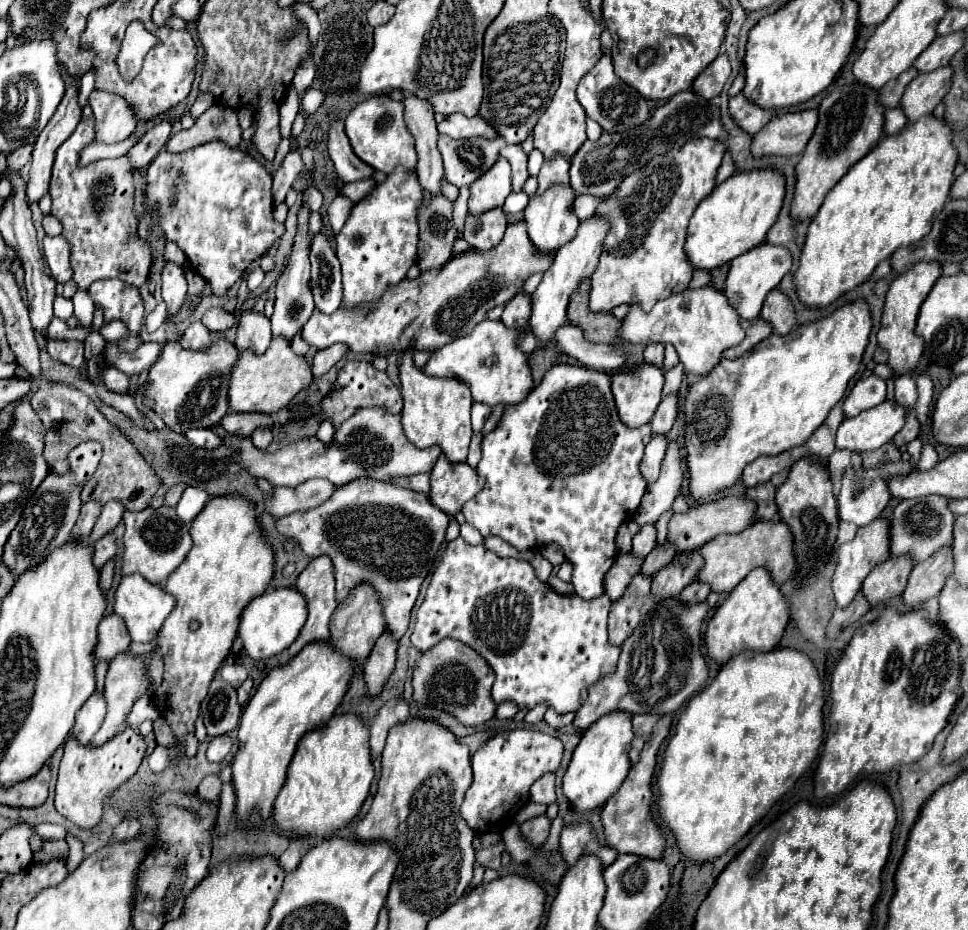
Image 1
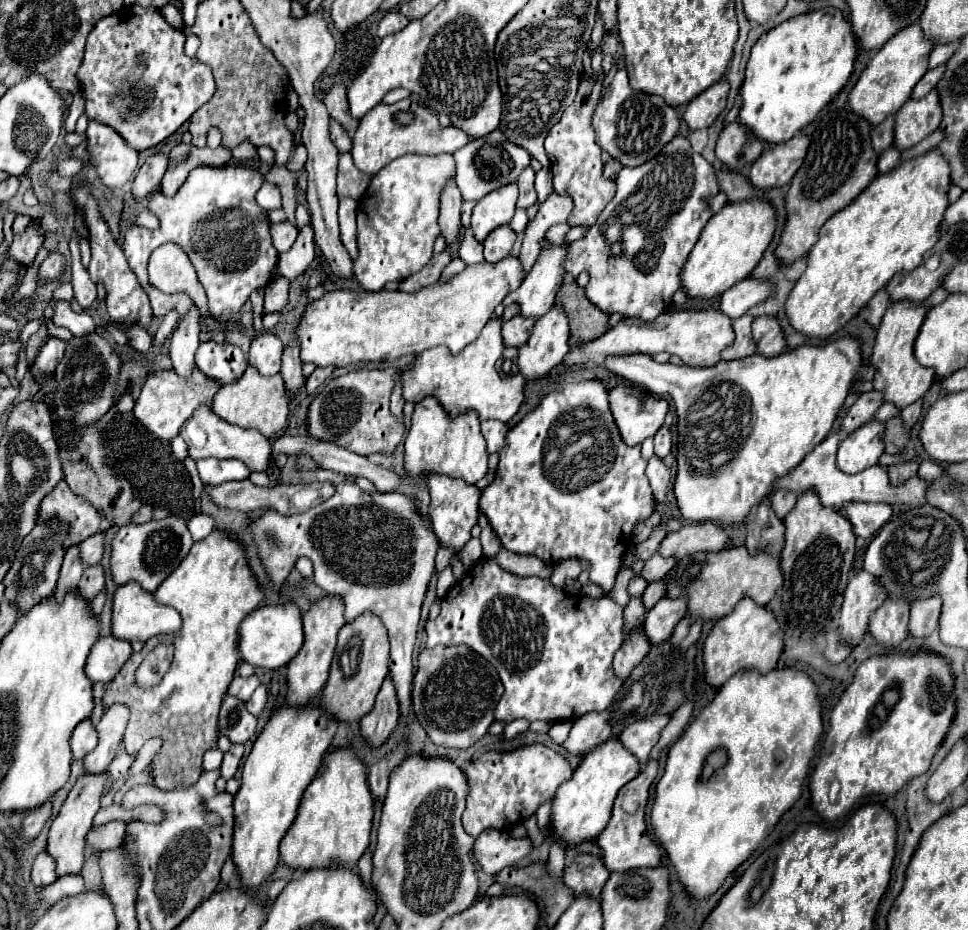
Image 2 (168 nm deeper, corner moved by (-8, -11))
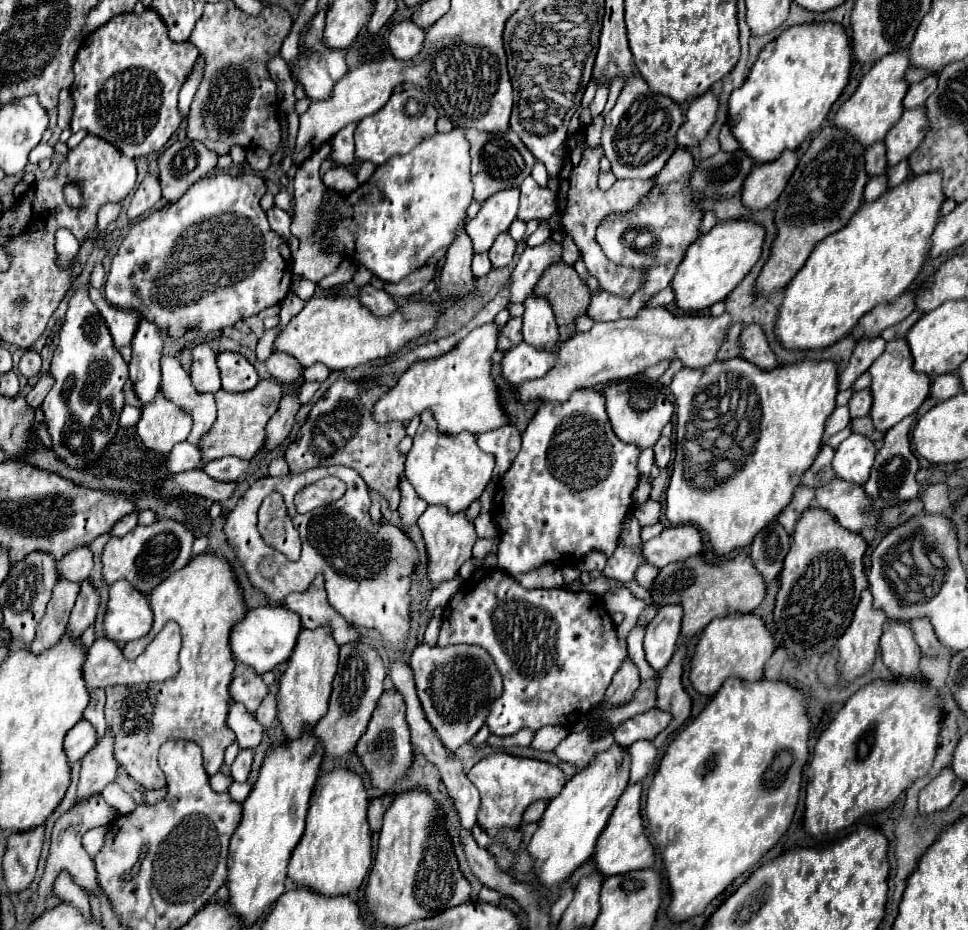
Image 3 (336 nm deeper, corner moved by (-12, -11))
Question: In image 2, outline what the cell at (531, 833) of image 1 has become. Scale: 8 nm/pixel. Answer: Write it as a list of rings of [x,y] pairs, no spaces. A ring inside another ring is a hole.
[[[487,829],[473,843],[473,855],[489,875],[499,873],[531,853],[531,841],[507,837],[507,831]]]

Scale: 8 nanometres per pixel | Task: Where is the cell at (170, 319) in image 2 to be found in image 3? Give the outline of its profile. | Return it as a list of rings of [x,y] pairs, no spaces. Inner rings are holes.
[[[159,389],[159,395],[155,395],[155,399],[151,403],[143,405],[141,419],[137,423],[137,433],[143,441],[143,445],[153,451],[159,451],[163,455],[169,455],[175,443],[185,441],[189,429],[191,429],[191,417],[187,415],[187,411],[183,411],[181,407],[175,407],[175,403],[171,403],[169,399],[163,399],[161,389]]]

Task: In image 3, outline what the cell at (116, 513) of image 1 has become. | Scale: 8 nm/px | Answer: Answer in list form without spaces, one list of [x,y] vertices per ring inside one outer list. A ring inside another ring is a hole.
[[[89,545],[67,553],[67,557],[63,557],[63,561],[59,561],[59,573],[61,573],[61,577],[65,577],[69,581],[87,579],[91,569],[93,569],[93,551],[89,549]]]

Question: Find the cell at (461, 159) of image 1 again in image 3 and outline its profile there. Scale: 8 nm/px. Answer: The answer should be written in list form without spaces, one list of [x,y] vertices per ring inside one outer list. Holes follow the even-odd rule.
[[[469,129],[465,137],[471,145],[471,177],[475,187],[475,193],[473,193],[475,201],[483,203],[487,197],[491,197],[501,189],[519,187],[523,179],[531,175],[535,157],[531,155],[531,151],[527,151],[523,141],[511,129],[507,129],[505,133],[481,133],[481,131]]]

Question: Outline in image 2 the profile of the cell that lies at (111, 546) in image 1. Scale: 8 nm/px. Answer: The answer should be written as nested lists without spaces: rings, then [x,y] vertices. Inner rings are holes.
[[[95,565],[95,567],[87,567],[81,581],[79,581],[79,589],[77,593],[81,595],[81,599],[85,599],[87,603],[93,601],[95,595],[99,595],[105,587],[105,577],[103,577],[103,567]]]

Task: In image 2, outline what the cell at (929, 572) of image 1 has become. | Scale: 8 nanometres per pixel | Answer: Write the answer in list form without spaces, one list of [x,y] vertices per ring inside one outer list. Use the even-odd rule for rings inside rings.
[[[935,595],[931,599],[911,603],[911,621],[909,631],[913,637],[925,639],[937,629],[937,621],[941,615],[941,599]]]

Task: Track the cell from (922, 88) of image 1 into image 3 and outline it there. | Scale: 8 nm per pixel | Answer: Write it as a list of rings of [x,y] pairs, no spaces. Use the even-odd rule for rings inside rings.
[[[923,107],[907,109],[885,137],[887,165],[893,167],[901,159],[907,159],[919,147],[923,135],[927,135],[927,113]]]

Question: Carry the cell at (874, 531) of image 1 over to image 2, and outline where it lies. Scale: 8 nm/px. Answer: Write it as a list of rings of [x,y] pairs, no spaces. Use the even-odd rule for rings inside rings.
[[[865,569],[849,579],[839,619],[839,635],[847,645],[857,647],[861,643],[869,627],[869,615],[883,605],[885,597],[883,587]]]

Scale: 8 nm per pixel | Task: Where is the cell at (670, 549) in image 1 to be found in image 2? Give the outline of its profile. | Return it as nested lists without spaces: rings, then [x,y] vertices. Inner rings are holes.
[[[655,581],[655,583],[649,583],[641,601],[645,605],[645,609],[651,609],[659,599],[663,597],[663,581]]]

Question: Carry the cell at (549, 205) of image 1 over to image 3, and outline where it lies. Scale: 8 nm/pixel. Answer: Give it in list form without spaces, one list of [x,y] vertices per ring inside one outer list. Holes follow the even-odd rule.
[[[531,293],[523,301],[523,337],[527,343],[535,347],[551,347],[551,343],[559,341],[557,323],[551,311],[551,305],[541,295]]]

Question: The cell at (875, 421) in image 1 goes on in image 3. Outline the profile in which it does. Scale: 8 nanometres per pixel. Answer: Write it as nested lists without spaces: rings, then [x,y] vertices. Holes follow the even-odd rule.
[[[851,433],[835,451],[833,469],[837,477],[863,485],[875,463],[875,443],[859,433]]]

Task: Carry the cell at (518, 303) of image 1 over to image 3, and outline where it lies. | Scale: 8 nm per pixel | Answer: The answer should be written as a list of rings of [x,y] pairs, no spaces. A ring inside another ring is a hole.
[[[511,317],[507,321],[507,325],[499,333],[499,351],[509,351],[509,349],[517,347],[521,341],[523,341],[521,319],[519,317]]]

